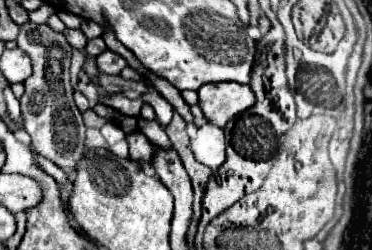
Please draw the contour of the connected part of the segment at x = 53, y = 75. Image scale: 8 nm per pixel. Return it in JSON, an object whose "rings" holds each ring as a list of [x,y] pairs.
{"rings":[[[26,22],[20,26],[16,44],[30,56],[34,64],[32,76],[24,80],[26,90],[20,98],[24,130],[32,136],[32,148],[38,154],[52,160],[66,174],[70,174],[74,164],[84,154],[84,136],[86,136],[82,114],[72,98],[74,94],[70,84],[72,46],[66,42],[64,34],[54,32],[48,24],[34,24],[34,22]]]}

